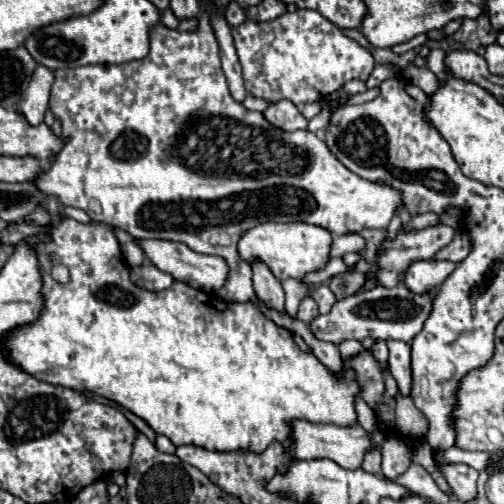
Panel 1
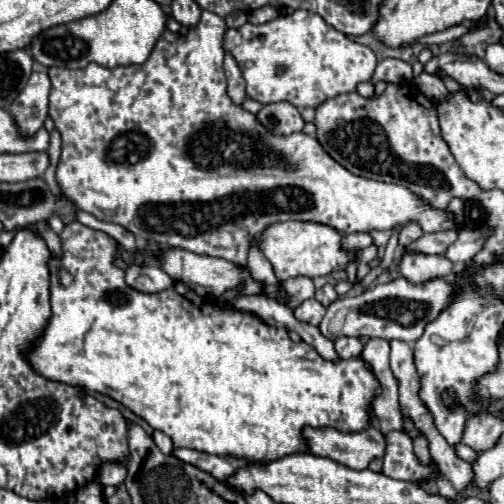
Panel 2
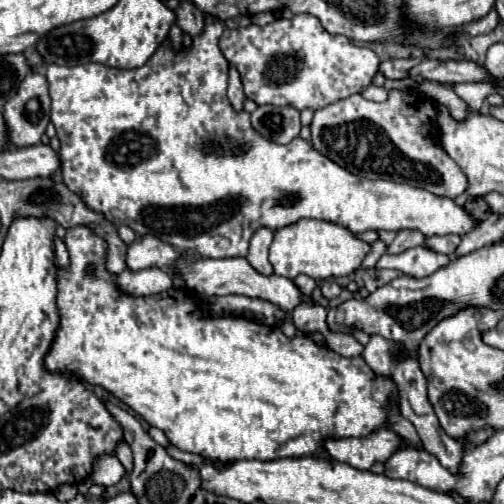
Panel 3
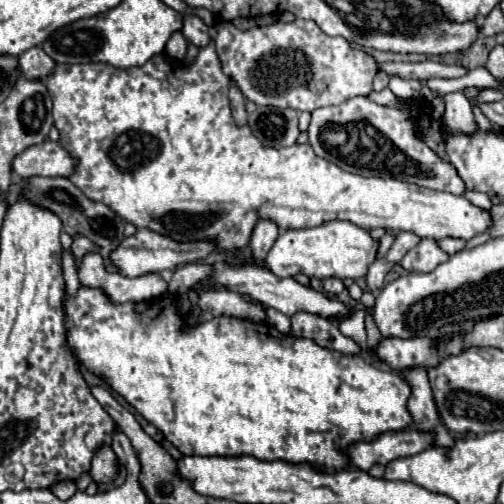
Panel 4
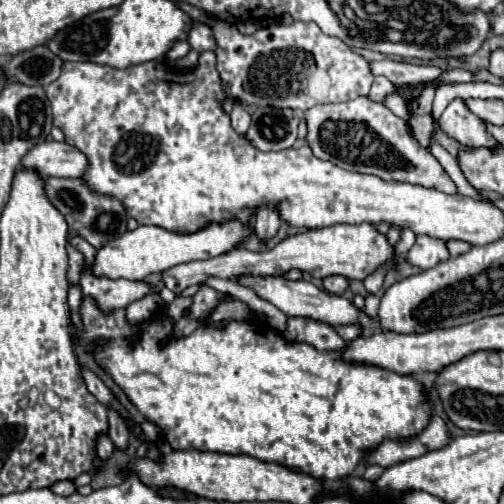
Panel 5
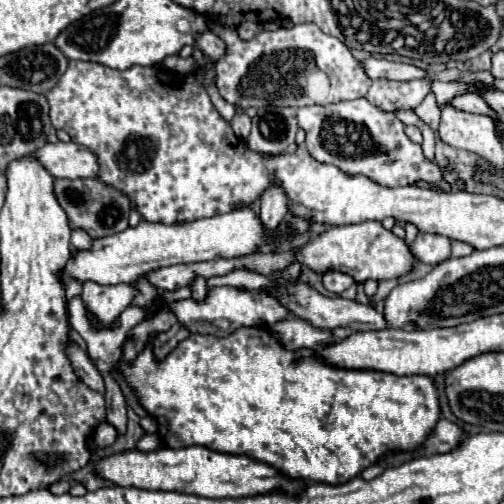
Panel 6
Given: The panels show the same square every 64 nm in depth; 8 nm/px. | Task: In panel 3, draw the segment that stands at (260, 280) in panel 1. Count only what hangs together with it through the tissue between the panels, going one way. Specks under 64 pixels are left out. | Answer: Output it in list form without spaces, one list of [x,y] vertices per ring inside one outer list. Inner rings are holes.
[[[258,228],[250,240],[250,250],[246,260],[260,272],[260,274],[272,274],[272,266],[268,262],[268,248],[272,244],[272,228]]]

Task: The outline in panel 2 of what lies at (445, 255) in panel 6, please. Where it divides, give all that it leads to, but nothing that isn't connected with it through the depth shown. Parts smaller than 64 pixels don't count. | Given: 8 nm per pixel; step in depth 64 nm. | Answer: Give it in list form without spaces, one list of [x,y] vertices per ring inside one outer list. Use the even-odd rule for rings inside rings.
[[[404,252],[396,260],[396,270],[414,284],[426,282],[436,276],[448,276],[454,264],[446,256],[424,256],[422,252]]]

